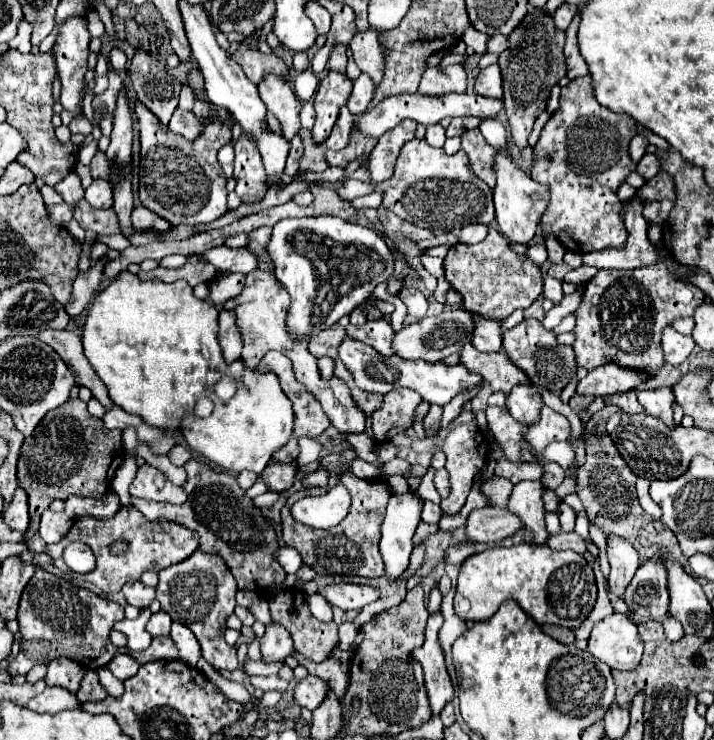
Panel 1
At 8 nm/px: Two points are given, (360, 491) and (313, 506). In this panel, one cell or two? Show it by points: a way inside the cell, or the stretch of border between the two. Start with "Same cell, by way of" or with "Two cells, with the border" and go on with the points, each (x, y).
Two cells, with the border (292, 515), (297, 521), (314, 528), (324, 530), (335, 528), (349, 514), (352, 505), (349, 490), (339, 481)

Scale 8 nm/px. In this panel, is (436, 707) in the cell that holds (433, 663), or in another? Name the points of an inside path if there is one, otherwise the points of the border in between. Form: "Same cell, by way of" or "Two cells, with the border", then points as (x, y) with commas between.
Same cell, by way of (440, 685)

